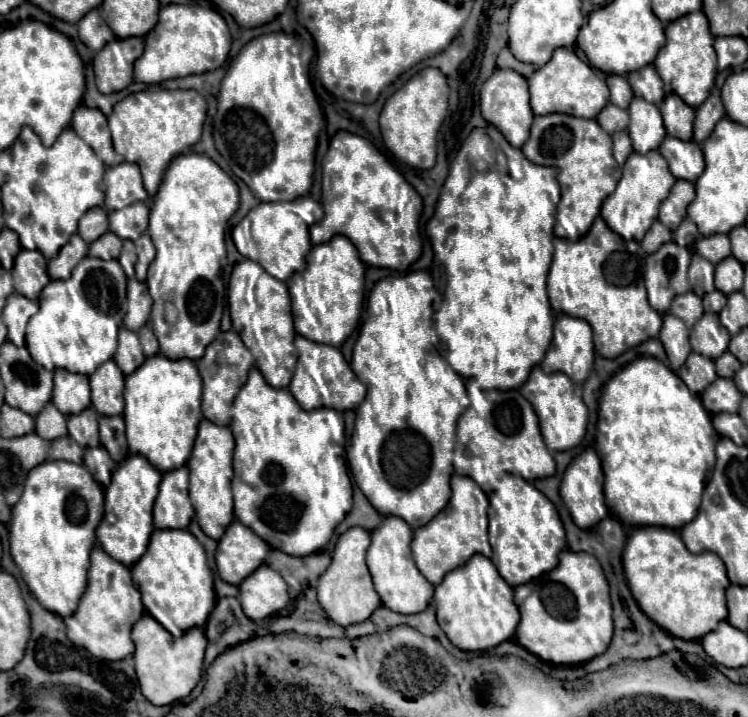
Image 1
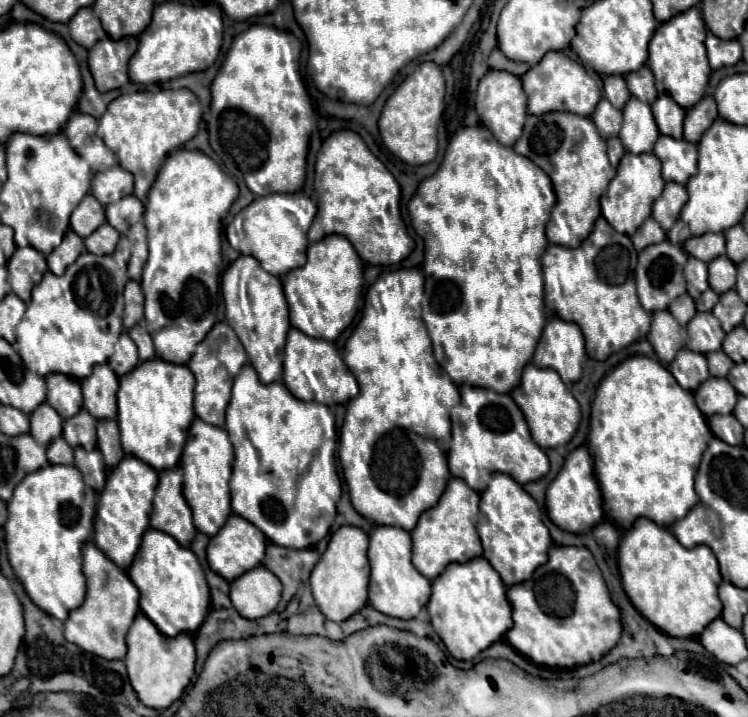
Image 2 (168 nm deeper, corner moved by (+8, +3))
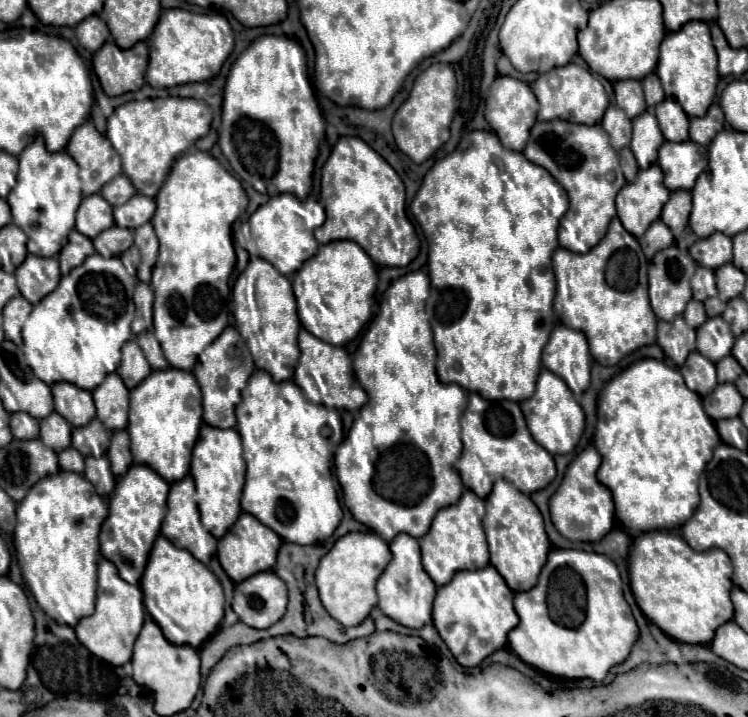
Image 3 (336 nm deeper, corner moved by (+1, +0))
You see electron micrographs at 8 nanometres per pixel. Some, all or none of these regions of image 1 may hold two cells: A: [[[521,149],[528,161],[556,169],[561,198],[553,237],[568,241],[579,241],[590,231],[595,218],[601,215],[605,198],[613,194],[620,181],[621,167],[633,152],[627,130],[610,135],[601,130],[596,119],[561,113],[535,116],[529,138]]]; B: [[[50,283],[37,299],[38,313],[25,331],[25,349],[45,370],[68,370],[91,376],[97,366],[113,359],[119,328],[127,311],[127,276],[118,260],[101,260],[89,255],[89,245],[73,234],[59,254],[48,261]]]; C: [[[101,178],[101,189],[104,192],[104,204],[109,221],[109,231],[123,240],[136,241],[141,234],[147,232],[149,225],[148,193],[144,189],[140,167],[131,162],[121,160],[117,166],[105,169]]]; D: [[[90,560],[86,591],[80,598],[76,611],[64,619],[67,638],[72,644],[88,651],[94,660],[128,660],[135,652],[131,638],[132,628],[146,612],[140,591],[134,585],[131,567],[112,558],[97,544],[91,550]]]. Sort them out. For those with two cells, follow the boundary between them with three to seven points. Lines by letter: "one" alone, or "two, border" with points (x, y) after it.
A: two, border (611, 135), (613, 158), (621, 166)
B: two, border (88, 255), (73, 268), (68, 277), (64, 279), (51, 279)
C: two, border (147, 202), (144, 200), (134, 201), (122, 208), (107, 211)
D: one

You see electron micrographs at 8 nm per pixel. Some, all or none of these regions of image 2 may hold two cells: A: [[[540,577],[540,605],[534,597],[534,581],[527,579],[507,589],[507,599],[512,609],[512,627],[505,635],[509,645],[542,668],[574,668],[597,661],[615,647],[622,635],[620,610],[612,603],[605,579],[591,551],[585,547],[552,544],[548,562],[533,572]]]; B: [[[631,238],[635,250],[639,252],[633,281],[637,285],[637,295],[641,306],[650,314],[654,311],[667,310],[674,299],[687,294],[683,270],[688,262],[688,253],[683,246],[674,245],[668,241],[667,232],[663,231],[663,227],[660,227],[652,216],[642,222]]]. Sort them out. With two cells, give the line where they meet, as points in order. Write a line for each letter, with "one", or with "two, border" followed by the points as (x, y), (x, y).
A: one
B: two, border (666, 239), (649, 244), (638, 251)

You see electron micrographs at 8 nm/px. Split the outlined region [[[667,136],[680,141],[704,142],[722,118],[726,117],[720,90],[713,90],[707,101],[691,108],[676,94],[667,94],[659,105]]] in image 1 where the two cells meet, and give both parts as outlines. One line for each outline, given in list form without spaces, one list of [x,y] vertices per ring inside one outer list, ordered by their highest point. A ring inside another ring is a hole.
[[[713,90],[708,95],[703,105],[695,108],[695,120],[693,122],[693,141],[702,143],[712,134],[714,128],[722,118],[726,117],[725,108],[721,99],[720,90]]]
[[[667,94],[659,105],[667,136],[678,138],[680,141],[693,140],[693,122],[695,108],[684,103],[676,94]]]

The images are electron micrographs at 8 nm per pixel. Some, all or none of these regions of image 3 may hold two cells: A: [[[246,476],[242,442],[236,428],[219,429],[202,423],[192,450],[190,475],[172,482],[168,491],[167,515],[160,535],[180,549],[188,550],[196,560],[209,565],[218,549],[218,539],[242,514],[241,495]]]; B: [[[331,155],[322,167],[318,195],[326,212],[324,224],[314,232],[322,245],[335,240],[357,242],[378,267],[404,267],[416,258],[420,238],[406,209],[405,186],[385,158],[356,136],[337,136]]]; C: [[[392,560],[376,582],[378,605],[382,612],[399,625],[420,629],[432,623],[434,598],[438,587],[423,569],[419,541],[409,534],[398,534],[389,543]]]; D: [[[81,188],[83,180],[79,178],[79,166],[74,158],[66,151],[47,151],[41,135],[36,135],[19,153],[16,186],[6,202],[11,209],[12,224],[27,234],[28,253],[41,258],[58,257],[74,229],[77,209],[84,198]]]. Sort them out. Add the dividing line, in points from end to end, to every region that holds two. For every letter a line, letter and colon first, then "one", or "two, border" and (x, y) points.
A: two, border (190, 475), (194, 484), (194, 501), (199, 513), (200, 522), (217, 539)
B: one
C: one
D: one

